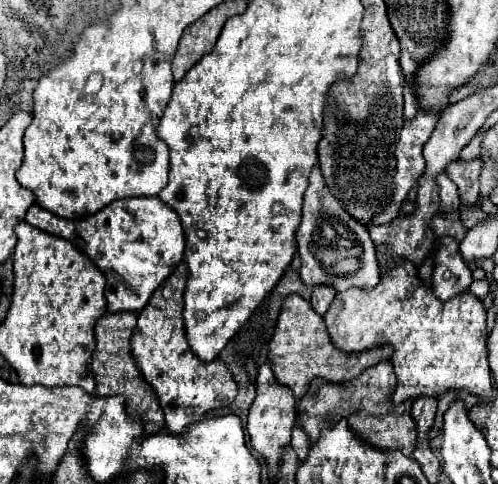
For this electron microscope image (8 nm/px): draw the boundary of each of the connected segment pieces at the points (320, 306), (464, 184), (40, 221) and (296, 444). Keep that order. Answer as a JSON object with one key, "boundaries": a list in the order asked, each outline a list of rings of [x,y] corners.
{"boundaries":[[[[315,286],[311,294],[311,306],[317,314],[325,314],[329,310],[329,304],[335,298],[335,290],[329,290],[329,286]]],[[[455,160],[447,164],[445,174],[457,184],[461,206],[473,206],[479,202],[479,170],[481,170],[479,160],[469,162]]],[[[33,204],[25,216],[25,222],[29,222],[31,226],[39,228],[39,230],[47,230],[47,226],[57,226],[57,216],[53,216],[51,212],[43,210],[39,204]]],[[[295,424],[295,428],[293,428],[291,448],[295,450],[295,454],[297,454],[297,458],[299,458],[301,462],[303,462],[303,460],[307,458],[307,454],[309,454],[309,440],[305,440],[305,434],[303,434],[301,426],[297,426],[297,424]]]]}

